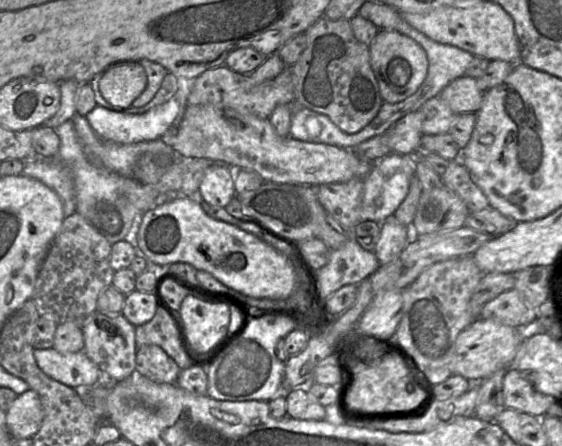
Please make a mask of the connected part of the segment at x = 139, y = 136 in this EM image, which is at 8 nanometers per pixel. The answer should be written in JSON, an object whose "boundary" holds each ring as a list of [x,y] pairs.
{"boundary":[[[172,97],[167,102],[141,114],[112,111],[97,105],[86,115],[86,118],[94,132],[102,139],[122,144],[131,144],[161,139],[162,135],[179,121],[180,116],[181,103],[177,98]]]}

